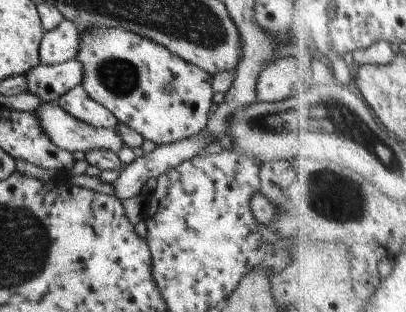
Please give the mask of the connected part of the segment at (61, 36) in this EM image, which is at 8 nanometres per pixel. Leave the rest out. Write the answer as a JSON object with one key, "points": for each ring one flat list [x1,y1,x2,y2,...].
{"points":[[66,19,43,33,38,45,38,65,48,66,75,59,80,47,79,35,74,23]]}

